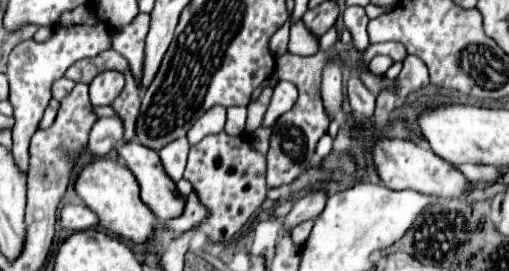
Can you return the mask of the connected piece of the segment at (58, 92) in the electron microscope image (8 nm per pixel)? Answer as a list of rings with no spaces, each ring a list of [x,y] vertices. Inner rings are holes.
[[[69,78],[57,80],[57,82],[53,84],[53,98],[55,98],[55,100],[63,100],[63,98],[73,90],[73,86],[75,86],[75,82],[69,80]]]

